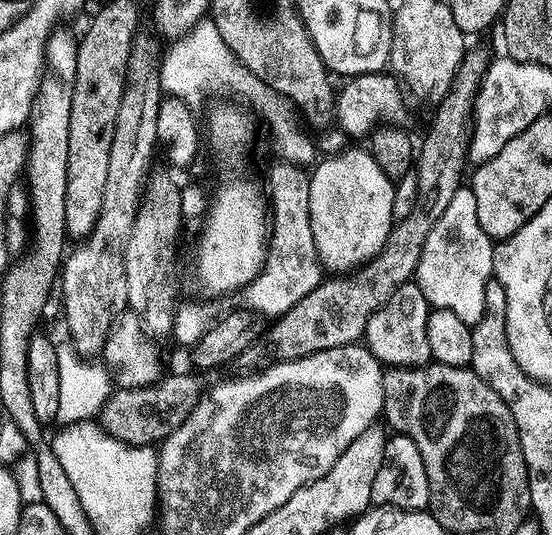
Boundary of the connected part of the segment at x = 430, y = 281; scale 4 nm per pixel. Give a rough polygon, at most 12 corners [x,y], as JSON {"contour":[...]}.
{"contour":[[471,187],[454,191],[416,276],[432,309],[473,326],[493,280]]}

